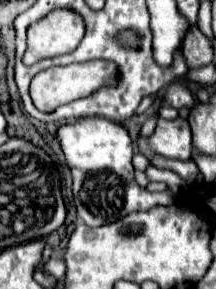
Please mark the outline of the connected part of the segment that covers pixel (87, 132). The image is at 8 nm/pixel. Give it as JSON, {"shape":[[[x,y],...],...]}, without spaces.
{"shape":[[[84,118],[74,120],[70,124],[62,124],[56,130],[56,138],[64,152],[66,164],[72,172],[72,192],[78,216],[84,224],[96,228],[104,224],[112,224],[130,212],[148,210],[152,206],[168,206],[174,202],[172,190],[164,192],[146,192],[134,180],[132,154],[134,146],[128,130],[122,124],[104,118]]]}

